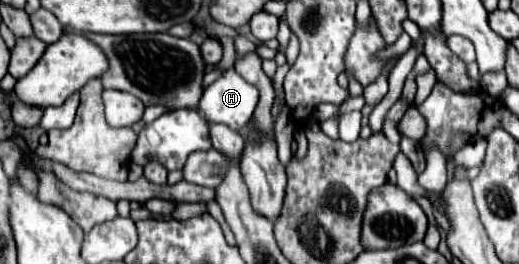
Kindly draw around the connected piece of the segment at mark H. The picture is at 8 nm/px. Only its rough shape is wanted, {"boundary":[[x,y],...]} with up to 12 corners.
{"boundary":[[229,68],[199,102],[209,122],[237,132],[251,120],[257,88]]}

